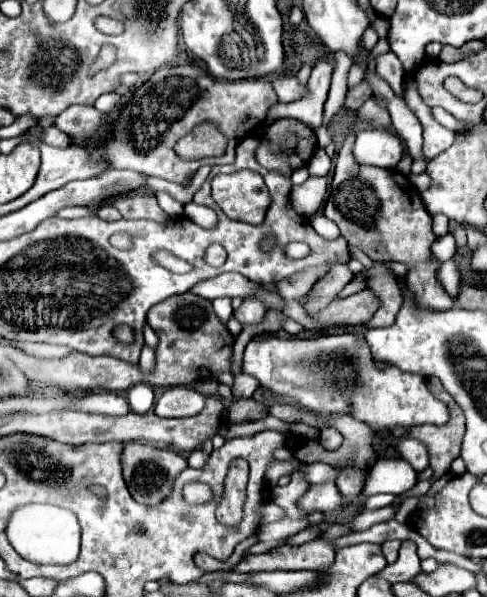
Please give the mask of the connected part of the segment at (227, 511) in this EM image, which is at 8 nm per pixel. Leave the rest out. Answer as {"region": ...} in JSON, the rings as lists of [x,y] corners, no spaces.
{"region":[[[243,458],[233,460],[225,479],[224,496],[217,504],[217,520],[227,526],[237,526],[243,518],[249,465]]]}

